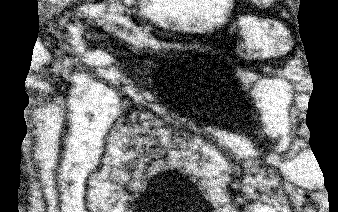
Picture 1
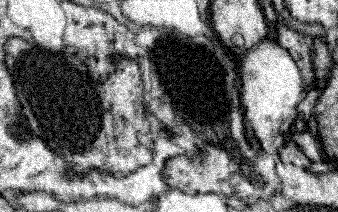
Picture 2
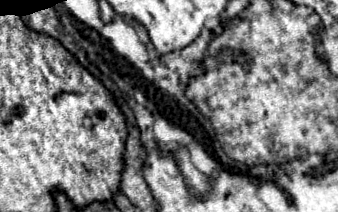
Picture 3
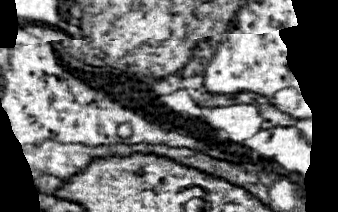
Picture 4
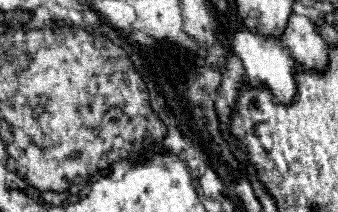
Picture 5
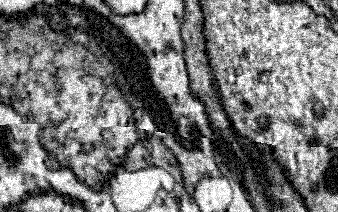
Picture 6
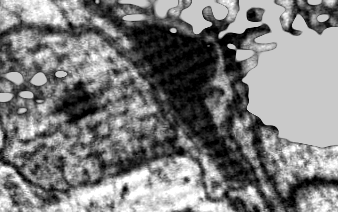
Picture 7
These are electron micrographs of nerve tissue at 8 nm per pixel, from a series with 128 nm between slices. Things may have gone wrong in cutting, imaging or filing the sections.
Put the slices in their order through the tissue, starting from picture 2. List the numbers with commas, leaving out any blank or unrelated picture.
2, 1, 7, 5, 3, 4, 6

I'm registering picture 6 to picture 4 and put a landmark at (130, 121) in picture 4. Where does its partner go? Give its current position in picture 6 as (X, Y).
(166, 79)

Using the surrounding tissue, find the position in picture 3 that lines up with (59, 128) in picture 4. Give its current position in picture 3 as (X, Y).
(186, 206)

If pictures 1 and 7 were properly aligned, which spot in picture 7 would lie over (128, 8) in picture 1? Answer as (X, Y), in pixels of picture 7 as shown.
(268, 143)

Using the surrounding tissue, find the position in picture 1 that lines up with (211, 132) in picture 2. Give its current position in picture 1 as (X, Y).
(139, 69)

